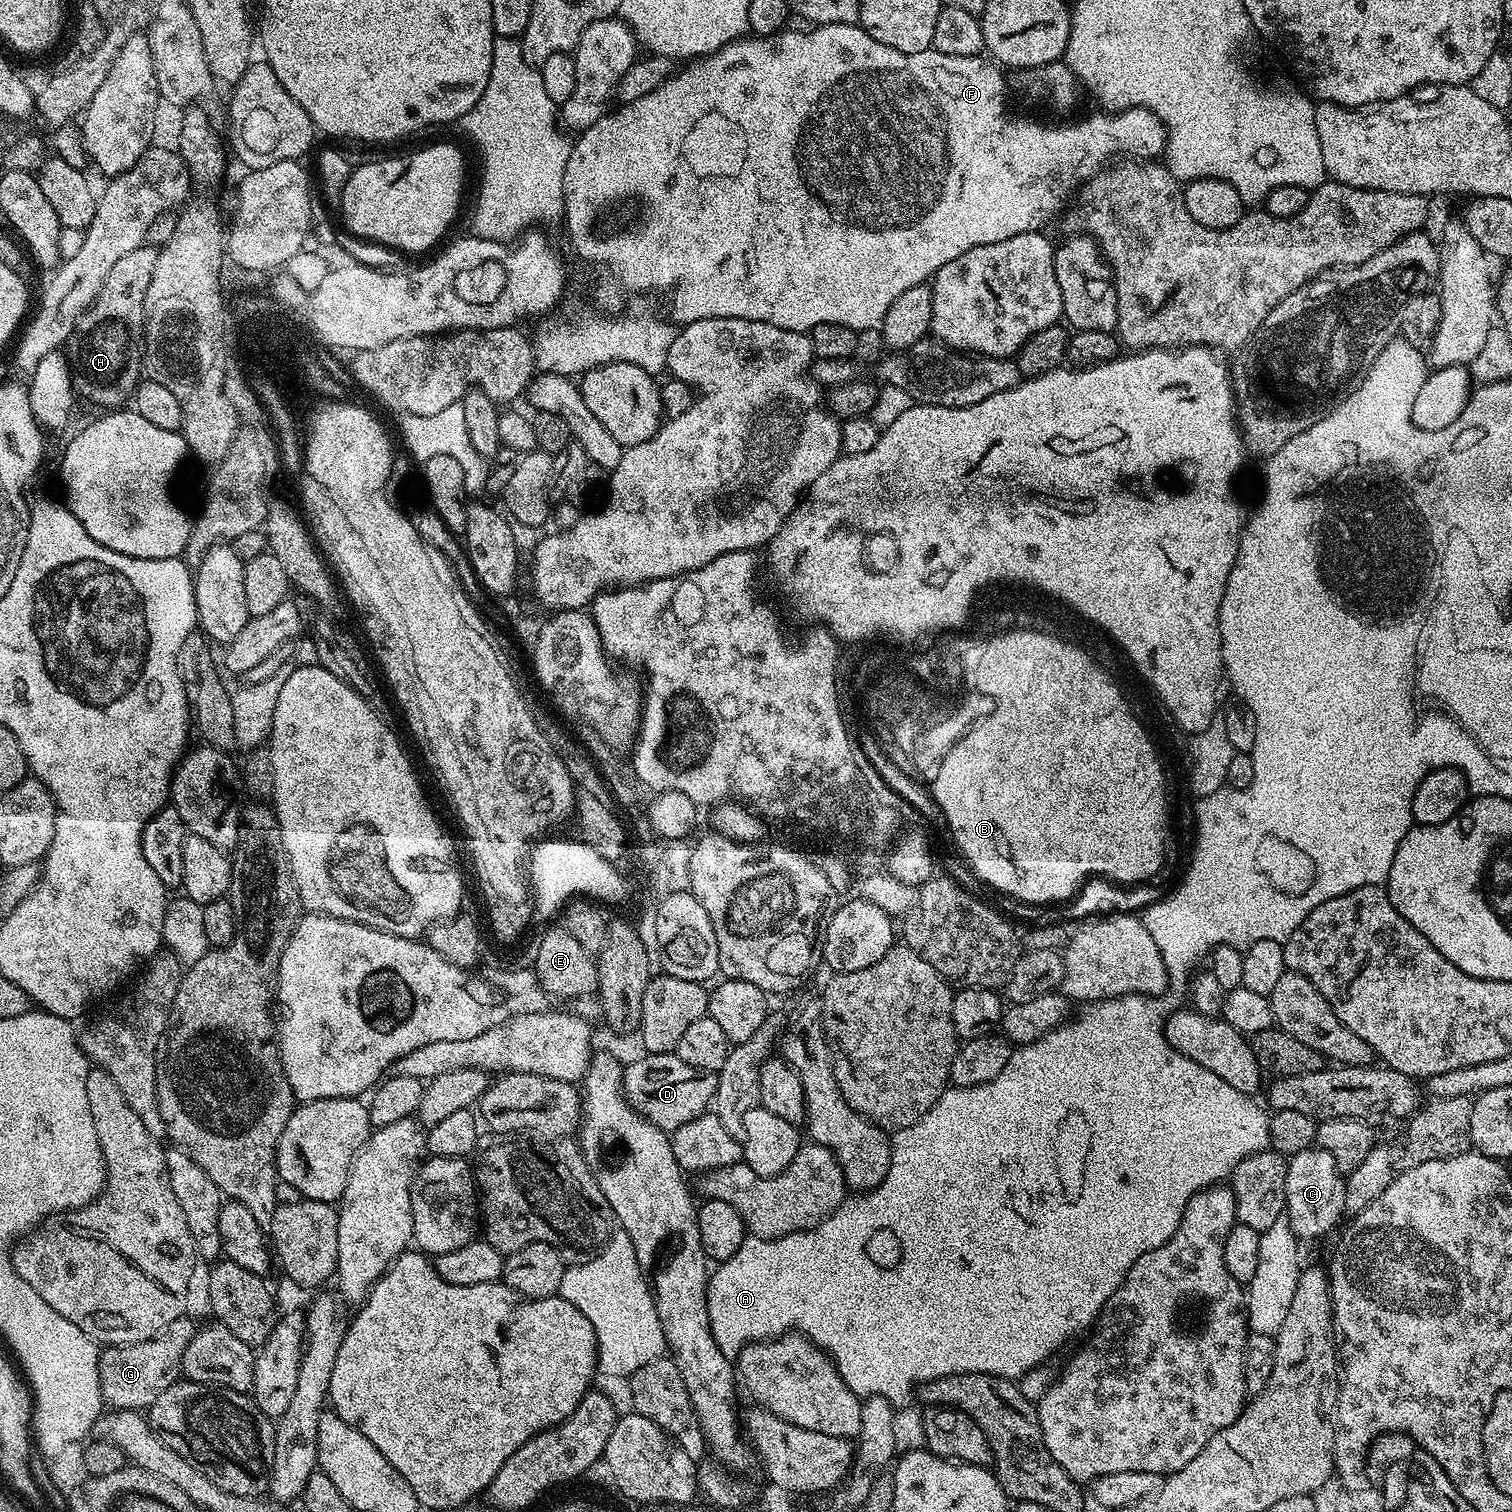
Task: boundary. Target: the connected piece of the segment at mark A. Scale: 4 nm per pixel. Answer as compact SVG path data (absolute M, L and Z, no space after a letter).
M1137 994L1135 996L1115 996L1109 1000L1097 1000L1081 1007L1084 1009L1077 1014L1076 1021L1074 1021L1074 1016L1071 1022L1061 1024L1053 1032L1045 1034L1041 1040L1035 1040L1033 1044L1019 1045L1013 1051L1010 1062L1006 1062L1006 1070L1002 1070L1002 1074L998 1074L998 1078L994 1078L982 1086L970 1086L969 1088L949 1086L945 1088L944 1093L938 1098L938 1102L934 1102L934 1106L930 1106L930 1110L926 1110L926 1114L922 1114L922 1118L918 1118L918 1122L914 1122L914 1126L906 1126L900 1133L891 1137L892 1161L890 1162L890 1170L886 1170L886 1178L882 1178L879 1188L874 1188L872 1191L863 1194L849 1195L840 1203L838 1210L834 1210L834 1214L830 1214L830 1218L823 1220L818 1227L813 1228L810 1232L795 1232L777 1240L763 1240L751 1234L745 1235L742 1246L738 1246L738 1254L734 1254L734 1258L717 1263L714 1271L708 1277L710 1326L714 1340L718 1342L721 1350L726 1354L732 1354L737 1351L738 1347L755 1344L769 1338L779 1338L795 1330L799 1335L807 1336L819 1348L827 1351L838 1370L838 1374L846 1382L846 1386L850 1386L850 1390L854 1390L856 1396L861 1398L881 1396L889 1400L894 1406L900 1406L900 1404L906 1403L911 1396L913 1399L919 1385L928 1380L937 1380L950 1374L985 1372L991 1376L1007 1376L1009 1378L1025 1376L1032 1368L1041 1367L1045 1362L1048 1362L1044 1360L1050 1359L1052 1352L1058 1351L1071 1336L1076 1336L1079 1332L1084 1331L1087 1333L1095 1325L1097 1316L1104 1309L1104 1303L1114 1294L1114 1290L1118 1290L1118 1286L1122 1286L1130 1266L1134 1266L1134 1262L1138 1262L1138 1258L1142 1258L1142 1254L1165 1244L1174 1234L1174 1230L1178 1230L1178 1222L1186 1210L1186 1202L1190 1202L1190 1198L1204 1188L1211 1188L1213 1184L1227 1181L1231 1177L1232 1171L1238 1166L1238 1162L1242 1162L1242 1158L1246 1158L1255 1152L1263 1152L1269 1147L1269 1113L1263 1107L1260 1109L1252 1096L1234 1090L1234 1086L1226 1086L1226 1082L1222 1082L1222 1078L1218 1078L1218 1074L1210 1074L1210 1070L1206 1070L1206 1066L1186 1058L1170 1046L1170 1042L1164 1037L1164 1021L1166 1019L1164 1002L1160 998Z

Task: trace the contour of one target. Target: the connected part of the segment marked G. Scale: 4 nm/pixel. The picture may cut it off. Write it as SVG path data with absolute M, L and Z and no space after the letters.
M188 1318L170 1322L166 1332L137 1344L108 1346L100 1353L100 1389L105 1405L109 1409L147 1410L171 1384L181 1379L182 1358L190 1338L198 1331Z

